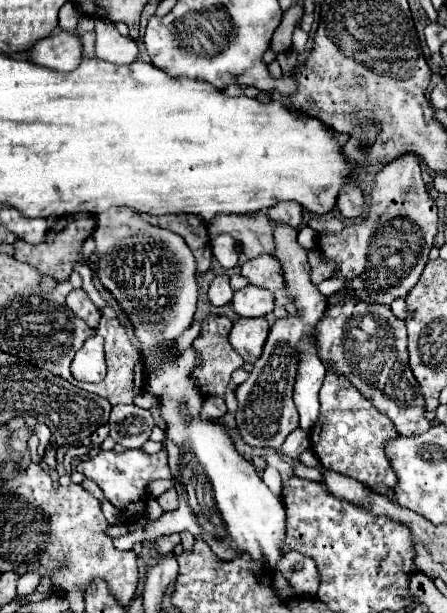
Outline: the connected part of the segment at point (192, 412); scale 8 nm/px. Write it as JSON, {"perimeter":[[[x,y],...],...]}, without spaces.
{"perimeter":[[[190,348],[176,358],[172,366],[162,366],[160,370],[148,366],[146,374],[146,390],[160,400],[162,418],[168,424],[166,452],[180,504],[172,512],[164,512],[156,522],[148,522],[146,528],[116,538],[114,544],[132,550],[134,542],[188,530],[190,534],[196,534],[196,538],[202,538],[212,552],[226,562],[240,554],[248,554],[250,560],[274,568],[282,558],[286,528],[282,498],[274,496],[258,476],[256,468],[234,450],[224,426],[198,418],[204,398],[200,398],[200,392],[192,382],[192,366],[196,366],[196,362],[196,352]]]}

